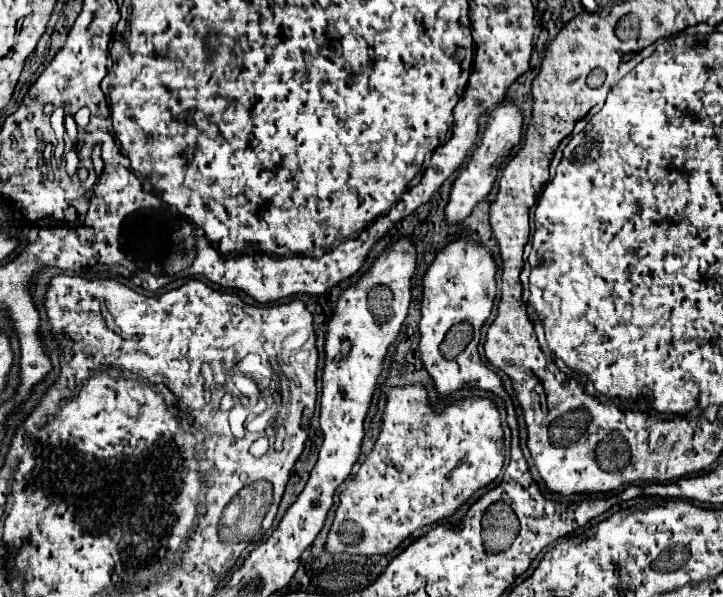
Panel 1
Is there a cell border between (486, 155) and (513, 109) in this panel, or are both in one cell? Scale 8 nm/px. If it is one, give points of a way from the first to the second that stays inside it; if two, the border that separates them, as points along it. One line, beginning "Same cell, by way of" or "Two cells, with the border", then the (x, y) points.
Same cell, by way of (490, 156)

